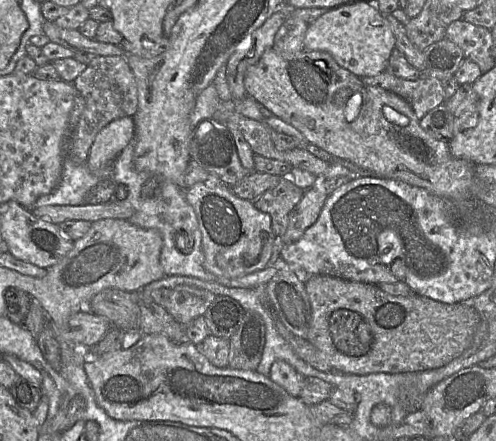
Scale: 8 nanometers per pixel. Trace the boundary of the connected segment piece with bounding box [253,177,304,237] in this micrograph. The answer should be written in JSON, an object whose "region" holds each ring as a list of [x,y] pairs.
{"region":[[[281,177],[276,187],[267,190],[253,204],[258,210],[271,216],[273,233],[281,237],[286,232],[290,212],[303,195],[304,190],[296,186],[289,177]]]}

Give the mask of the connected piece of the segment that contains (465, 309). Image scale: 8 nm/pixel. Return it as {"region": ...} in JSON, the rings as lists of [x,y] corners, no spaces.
{"region":[[[309,275],[304,284],[311,304],[312,312],[307,341],[316,347],[325,357],[326,362],[333,368],[333,370],[339,373],[353,375],[367,375],[372,373],[397,374],[405,372],[419,372],[443,367],[460,356],[471,346],[474,335],[480,323],[478,311],[467,303],[446,304],[418,295],[416,293],[412,293],[408,296],[394,296],[384,292],[377,285],[348,281],[336,277],[322,275]]]}

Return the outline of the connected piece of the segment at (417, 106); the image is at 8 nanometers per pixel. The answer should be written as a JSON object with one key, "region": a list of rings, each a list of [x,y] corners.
{"region":[[[385,70],[376,76],[360,78],[368,85],[379,86],[405,99],[418,119],[446,100],[441,81],[433,76],[421,75],[417,80],[406,80]]]}

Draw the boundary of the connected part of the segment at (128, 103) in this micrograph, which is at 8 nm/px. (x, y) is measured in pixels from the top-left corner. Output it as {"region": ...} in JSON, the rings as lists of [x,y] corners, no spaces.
{"region":[[[123,56],[95,57],[72,82],[85,101],[85,108],[67,140],[67,156],[76,163],[88,160],[90,148],[100,130],[113,120],[133,117],[138,107],[138,90],[134,74]]]}

